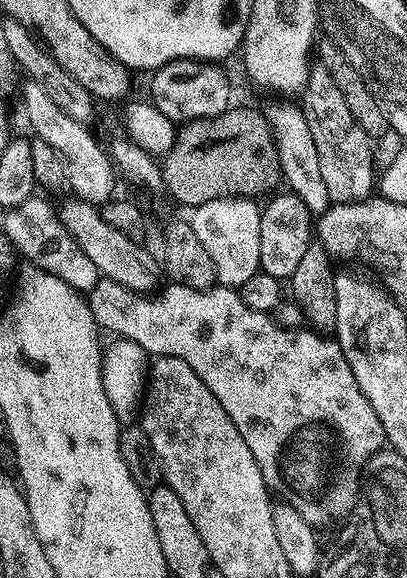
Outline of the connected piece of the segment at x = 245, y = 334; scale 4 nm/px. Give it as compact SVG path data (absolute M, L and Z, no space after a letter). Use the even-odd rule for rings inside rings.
M101 277L100 283L90 294L92 315L97 327L101 331L109 330L112 336L119 336L138 343L144 349L145 354L149 356L177 358L186 364L190 364L190 368L194 368L194 372L200 377L202 384L206 384L206 388L210 388L210 392L214 392L214 400L218 400L218 404L222 404L222 408L226 408L226 416L230 416L230 420L234 420L234 428L238 428L242 440L246 440L246 448L250 448L254 460L258 460L262 480L268 485L269 491L279 501L281 498L284 501L281 503L287 509L298 512L298 516L302 516L302 520L306 520L306 524L310 524L313 528L332 525L335 527L337 524L343 523L356 509L358 497L362 492L362 479L365 477L368 461L379 450L385 449L386 439L382 432L382 420L378 420L374 408L370 408L370 400L366 400L366 396L362 396L362 388L358 388L358 380L354 380L354 372L350 368L350 364L346 364L346 356L342 352L339 342L336 341L335 337L325 336L312 328L301 328L299 330L282 328L276 323L271 313L255 311L254 308L246 305L240 296L239 289L231 286L217 284L210 290L195 290L194 288L168 284L168 287L164 291L162 290L149 296L147 293L131 290L114 280Z

